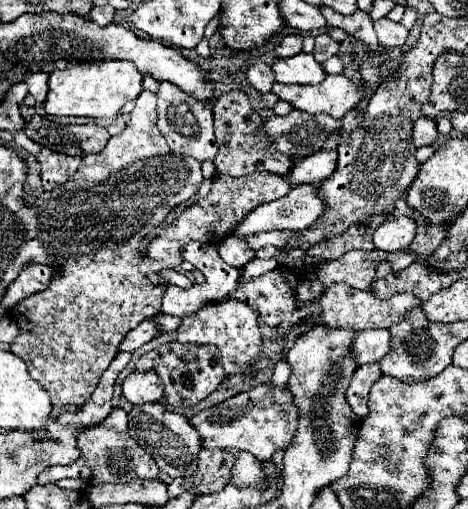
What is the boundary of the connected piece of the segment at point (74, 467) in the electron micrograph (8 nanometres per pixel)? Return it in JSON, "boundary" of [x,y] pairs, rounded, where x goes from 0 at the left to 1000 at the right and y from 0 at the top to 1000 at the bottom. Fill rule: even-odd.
{"boundary":[[[241,802],[241,809],[216,833],[173,845],[173,857],[165,857],[165,876],[173,884],[173,900],[160,912],[100,919],[96,927],[88,927],[88,935],[79,935],[79,951],[83,955],[118,951],[130,939],[177,939],[194,943],[194,951],[220,951],[220,947],[276,947],[280,939],[340,935],[335,912],[327,912],[327,896],[310,888],[310,880],[301,880],[293,864],[276,857],[271,809],[259,802]]]}

